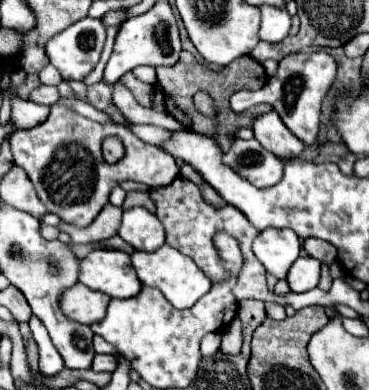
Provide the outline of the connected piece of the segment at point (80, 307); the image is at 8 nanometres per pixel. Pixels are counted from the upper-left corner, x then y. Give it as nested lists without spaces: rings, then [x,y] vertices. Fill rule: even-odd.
[[[77,282],[75,286],[61,292],[59,308],[73,322],[93,324],[97,320],[101,322],[101,318],[105,316],[109,300],[111,298],[107,294],[91,290],[87,286],[83,286],[81,282]]]

